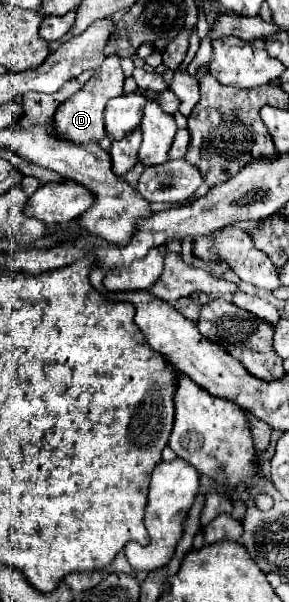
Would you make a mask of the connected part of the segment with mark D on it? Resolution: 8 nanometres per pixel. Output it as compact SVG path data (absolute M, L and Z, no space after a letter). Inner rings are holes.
M108 55L104 63L94 71L94 75L82 85L82 89L58 107L56 119L54 119L54 131L58 133L58 137L74 141L74 143L88 143L88 141L104 139L106 137L104 105L110 99L122 95L122 85L124 85L124 73L120 69L120 57Z

